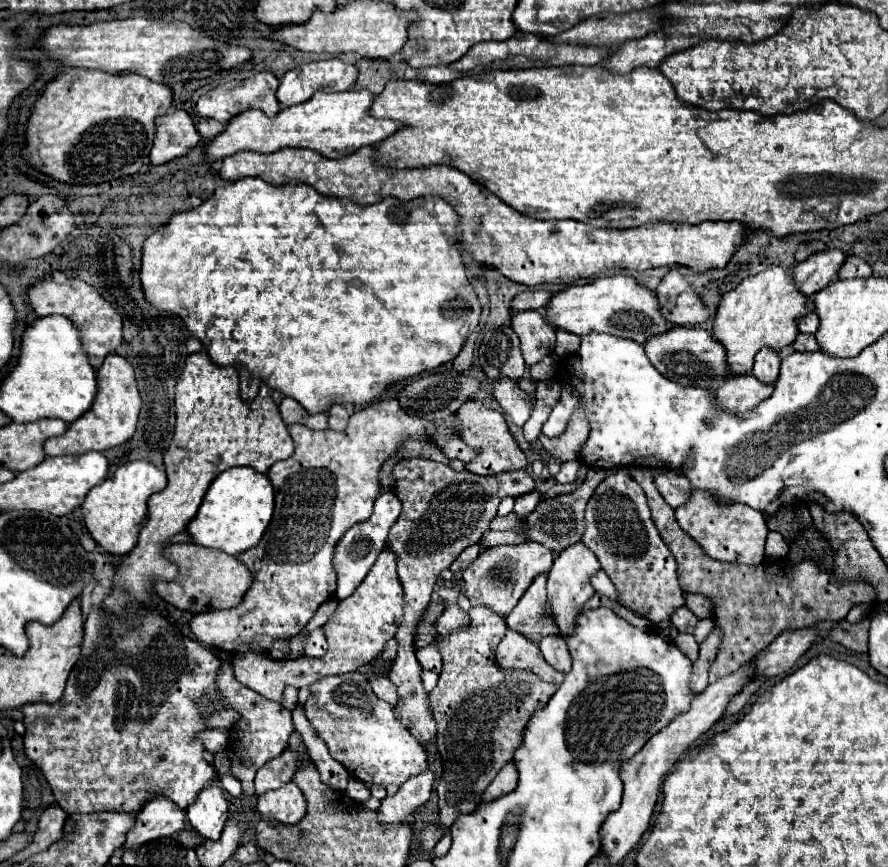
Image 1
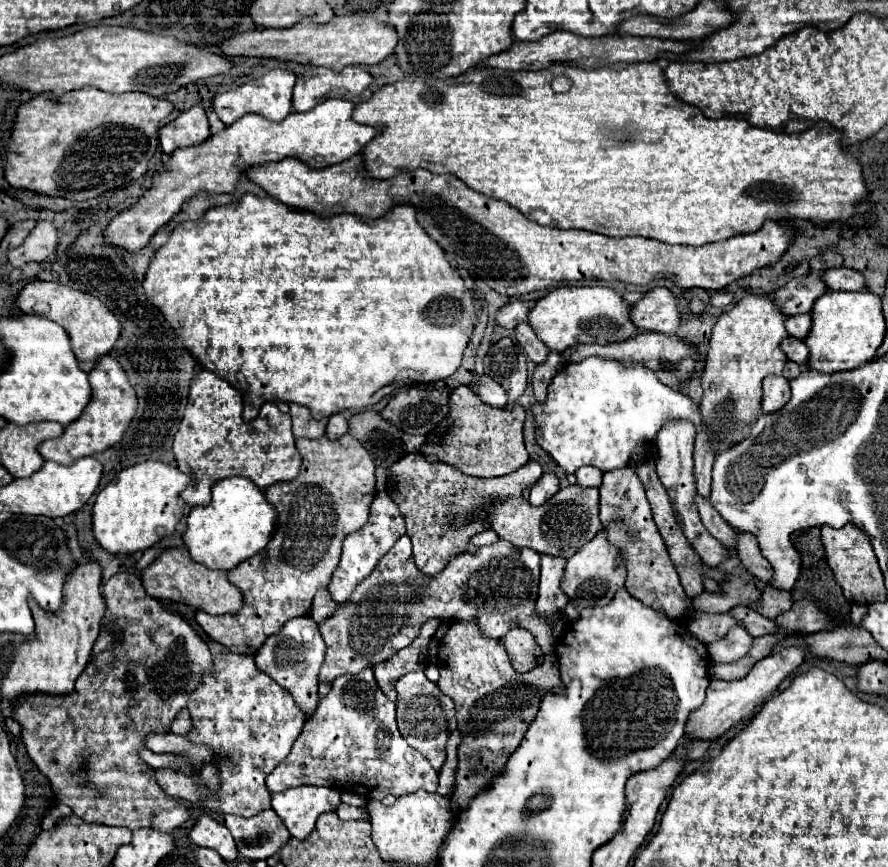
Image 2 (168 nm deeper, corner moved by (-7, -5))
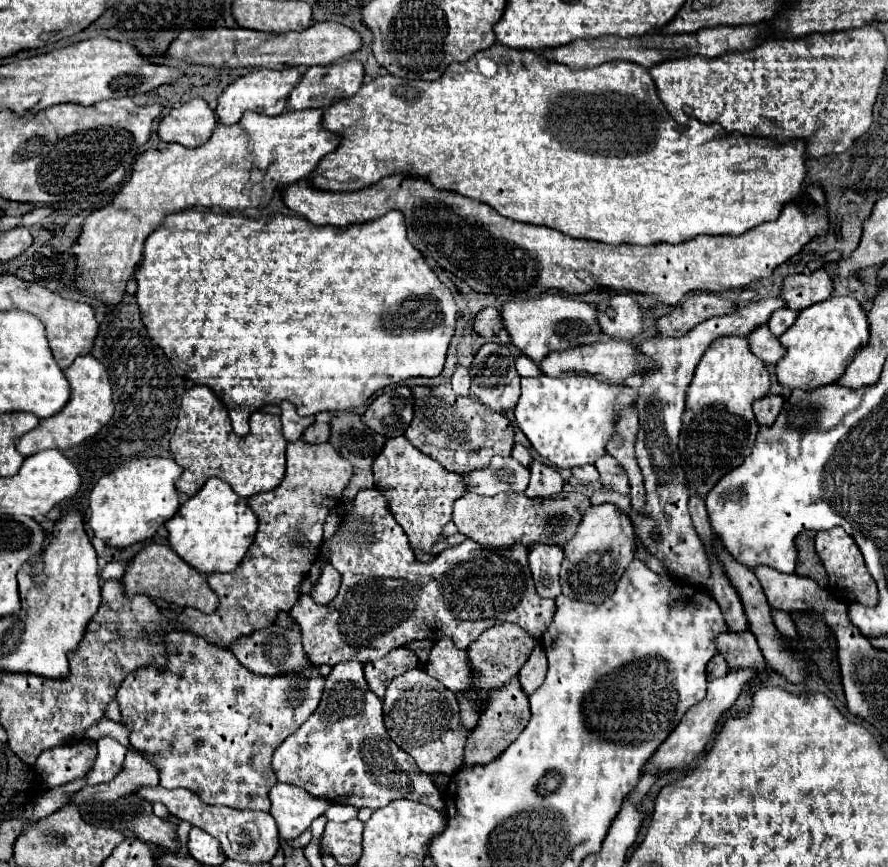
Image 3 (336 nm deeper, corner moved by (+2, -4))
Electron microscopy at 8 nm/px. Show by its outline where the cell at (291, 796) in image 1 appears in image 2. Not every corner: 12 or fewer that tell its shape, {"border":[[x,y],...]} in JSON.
{"border":[[299,786],[273,794],[273,810],[293,838],[305,840],[341,790]]}

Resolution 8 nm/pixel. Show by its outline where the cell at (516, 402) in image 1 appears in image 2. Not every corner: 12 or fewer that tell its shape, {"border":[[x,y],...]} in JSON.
{"border":[[479,376],[477,396],[485,404],[503,408],[507,394],[489,376]]}

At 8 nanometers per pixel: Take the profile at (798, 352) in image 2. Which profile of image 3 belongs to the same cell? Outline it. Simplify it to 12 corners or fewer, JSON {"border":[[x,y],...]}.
{"border":[[768,325],[754,329],[750,349],[766,363],[778,363],[786,347]]}

